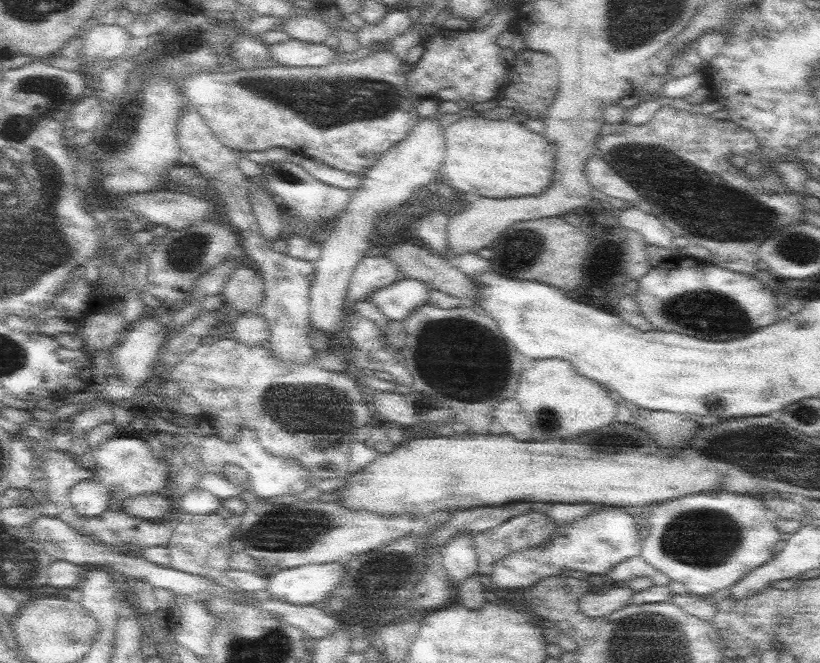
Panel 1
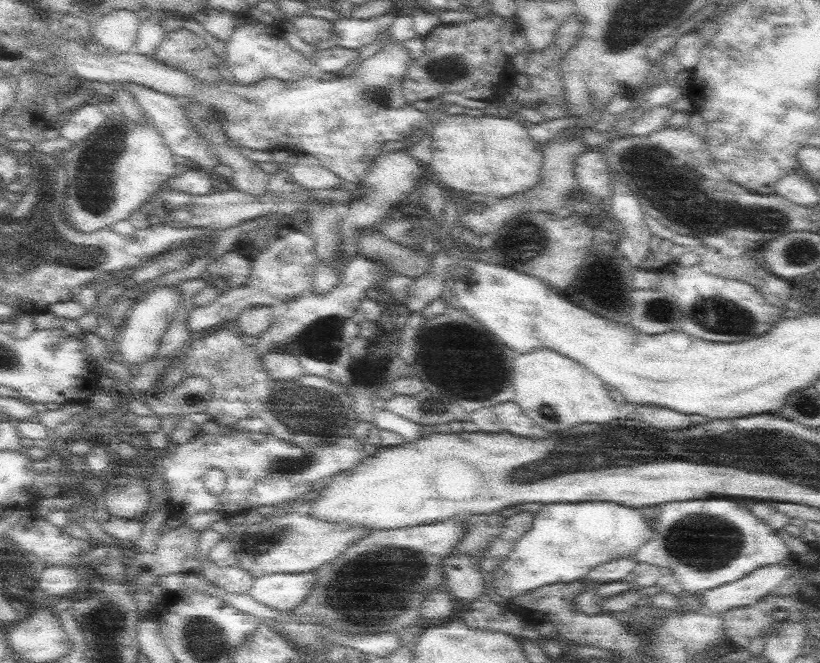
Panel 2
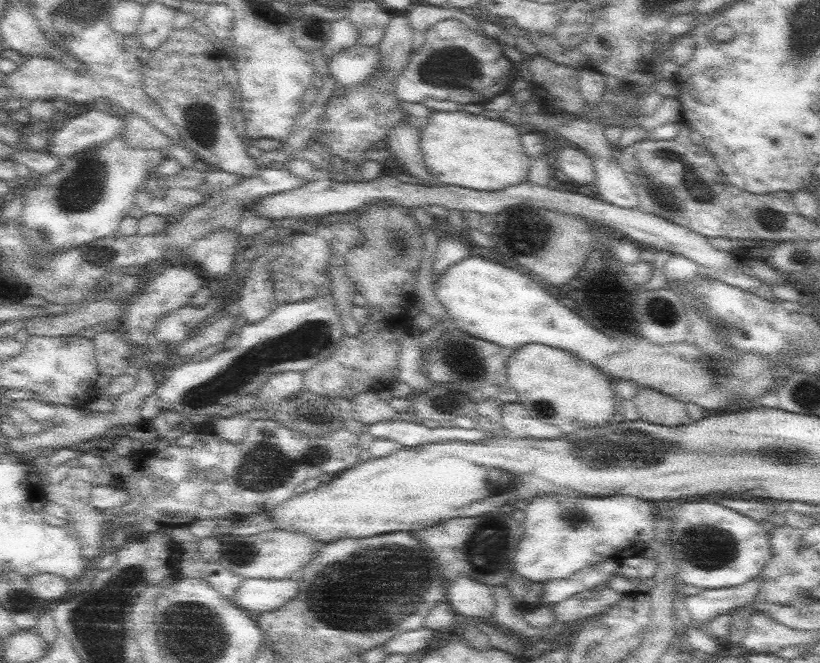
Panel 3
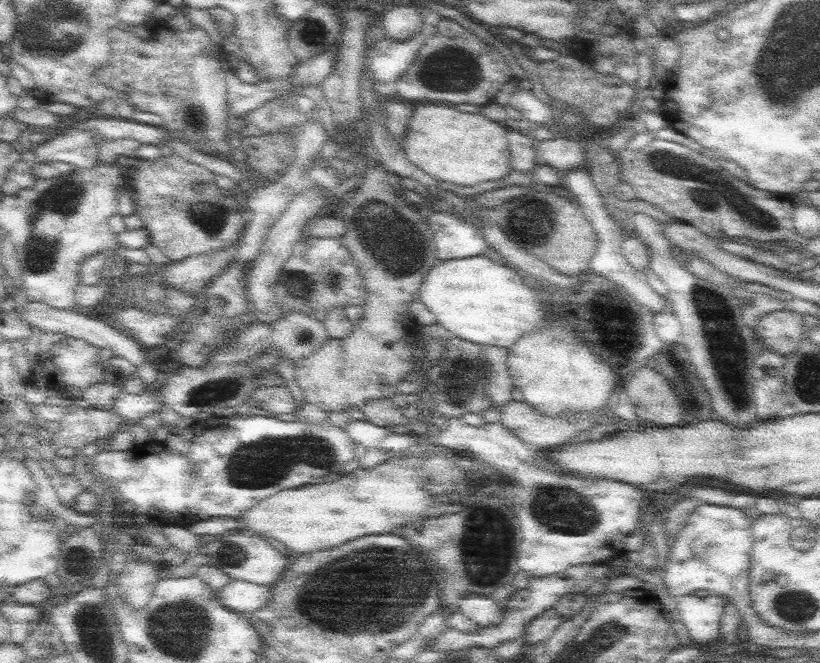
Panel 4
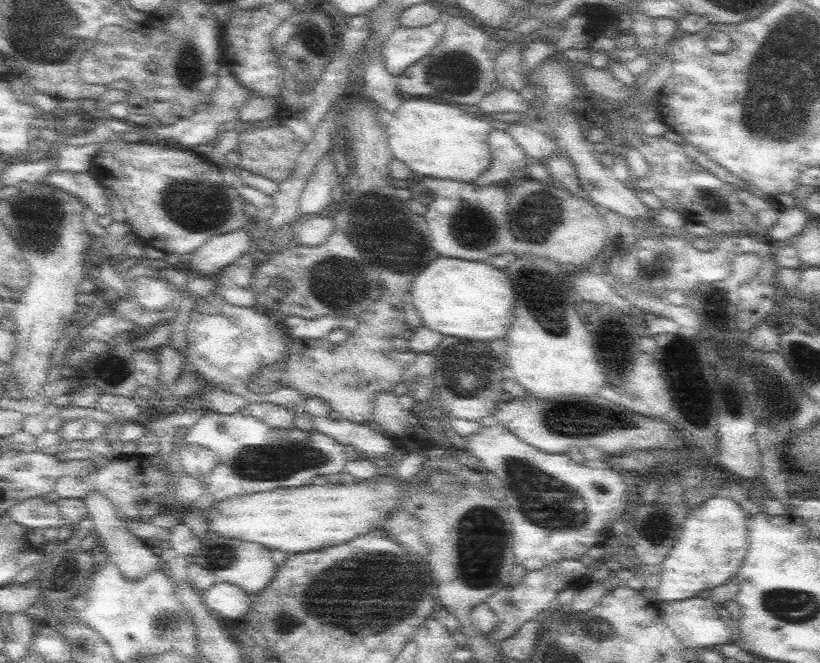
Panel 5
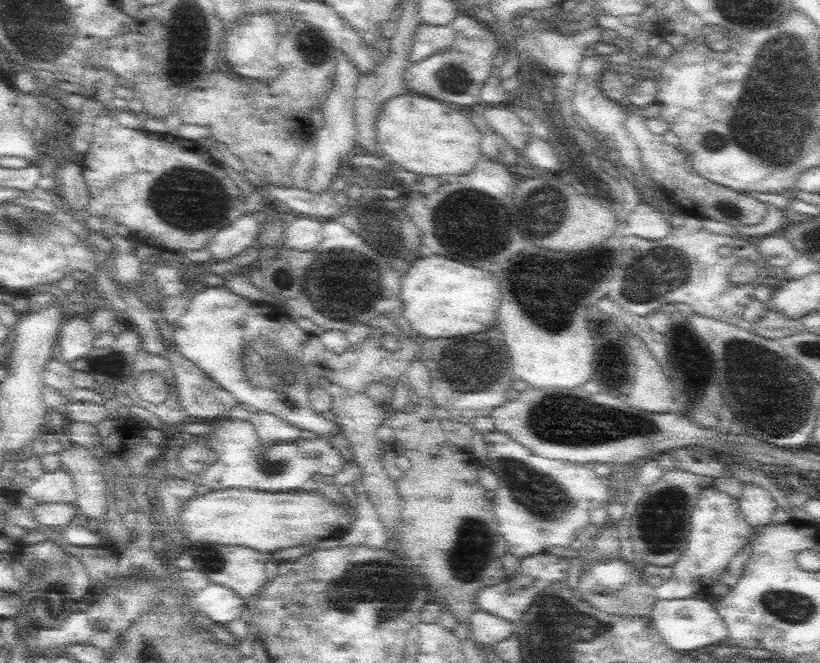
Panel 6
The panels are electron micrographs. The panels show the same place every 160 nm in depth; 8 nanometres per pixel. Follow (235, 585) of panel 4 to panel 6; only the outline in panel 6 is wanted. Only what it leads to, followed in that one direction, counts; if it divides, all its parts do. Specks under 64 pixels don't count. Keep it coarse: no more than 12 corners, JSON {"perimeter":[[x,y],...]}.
{"perimeter":[[209,583],[192,601],[218,624],[241,618],[247,604],[235,590]]}

